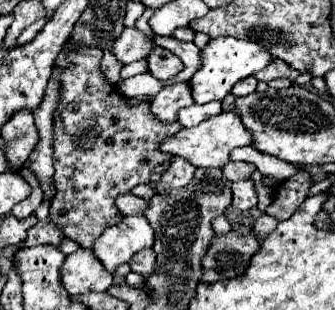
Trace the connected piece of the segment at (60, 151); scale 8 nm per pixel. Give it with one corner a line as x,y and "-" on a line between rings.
67,41
61,53
71,55
71,67
63,71
59,79
59,111
55,111
55,187
57,193
51,201
49,219
55,223
65,239
79,243
81,247
91,249
95,239
111,225
119,223
121,213
115,207
115,199
123,193
129,193
139,183
149,183
155,167
171,161
171,155
159,151
159,143
169,135
175,135
181,125
171,123
165,125
155,119
149,111
149,103
141,103
137,107
127,107
127,97
119,95
119,91
109,85
101,77
101,55
103,51
89,47
89,51
71,51
71,41

